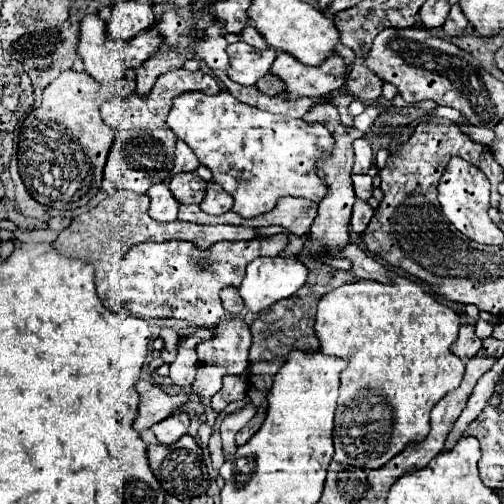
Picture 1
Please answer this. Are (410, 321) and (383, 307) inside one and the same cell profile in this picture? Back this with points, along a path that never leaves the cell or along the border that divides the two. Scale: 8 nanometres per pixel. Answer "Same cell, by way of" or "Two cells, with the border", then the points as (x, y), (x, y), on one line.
Same cell, by way of (395, 319)

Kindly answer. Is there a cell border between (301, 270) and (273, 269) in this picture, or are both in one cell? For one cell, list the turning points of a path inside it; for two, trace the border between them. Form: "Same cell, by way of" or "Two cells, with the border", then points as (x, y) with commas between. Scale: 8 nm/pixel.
Same cell, by way of (287, 277)

